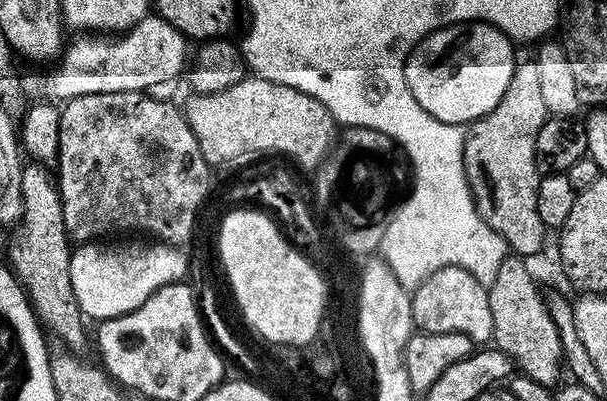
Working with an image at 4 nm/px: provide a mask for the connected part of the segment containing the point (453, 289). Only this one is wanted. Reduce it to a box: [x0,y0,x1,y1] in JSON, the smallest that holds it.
[411,265,493,343]

